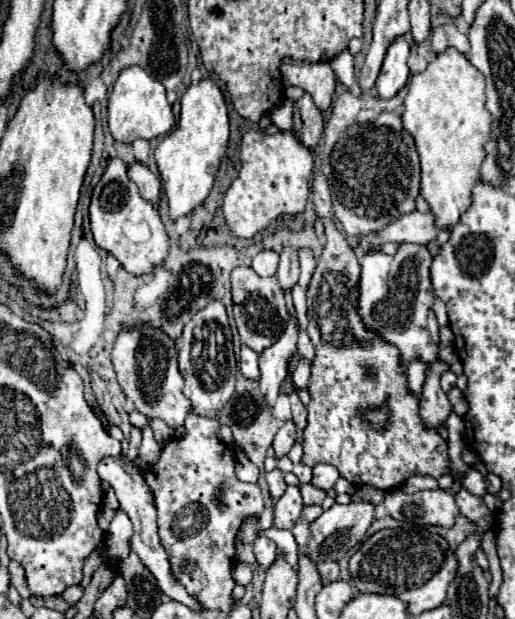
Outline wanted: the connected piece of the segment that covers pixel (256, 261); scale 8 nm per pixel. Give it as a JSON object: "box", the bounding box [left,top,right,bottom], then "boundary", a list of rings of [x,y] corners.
{"box":[252,251,278,277],"boundary":[[[260,251],[258,255],[252,257],[252,269],[260,275],[260,277],[270,277],[276,273],[278,267],[278,253],[276,251]]]}

